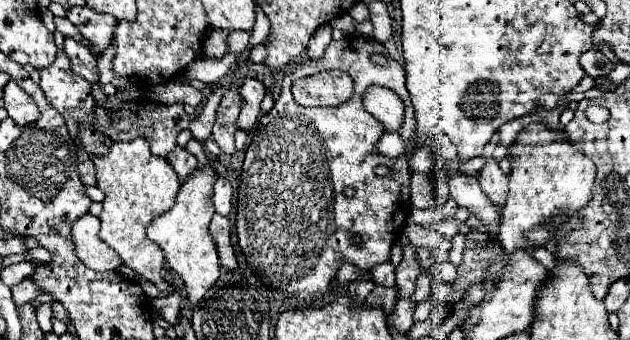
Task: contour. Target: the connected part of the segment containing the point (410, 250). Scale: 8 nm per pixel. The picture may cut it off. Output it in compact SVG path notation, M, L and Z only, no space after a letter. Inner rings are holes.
M412 243L402 245L402 251L404 251L402 263L396 267L396 287L398 287L400 297L406 299L414 295L414 283L420 273L420 265L418 265L416 247Z

